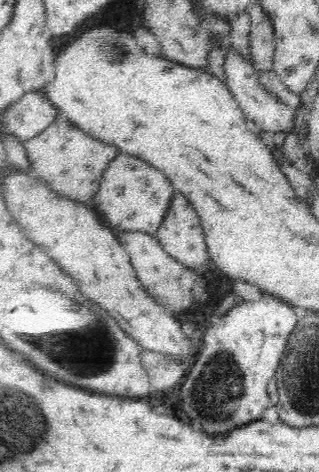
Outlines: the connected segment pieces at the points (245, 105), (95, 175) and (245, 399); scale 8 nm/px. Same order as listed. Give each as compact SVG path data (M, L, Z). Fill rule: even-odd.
M234 48L232 52L226 54L226 62L223 66L225 77L225 85L240 105L245 117L256 124L261 132L266 135L274 134L275 132L282 131L282 133L289 133L295 124L294 107L280 102L275 96L268 94L268 91L257 80L257 71L248 60L244 59Z
M56 118L40 134L22 141L21 145L26 151L32 171L44 180L52 190L58 194L64 194L65 198L68 198L70 194L76 194L76 190L80 190L80 194L86 192L92 198L92 194L95 194L99 187L102 170L121 151L118 152L118 148L114 148L110 144L96 142L89 135L86 136L85 132L78 132L78 130L79 128L72 126L68 120Z
M262 294L258 302L242 301L213 320L205 334L197 339L200 352L180 388L180 418L192 428L204 430L208 436L260 420L264 410L272 406L266 392L268 382L279 371L288 336L301 314L284 300ZM218 352L222 358L216 358Z

